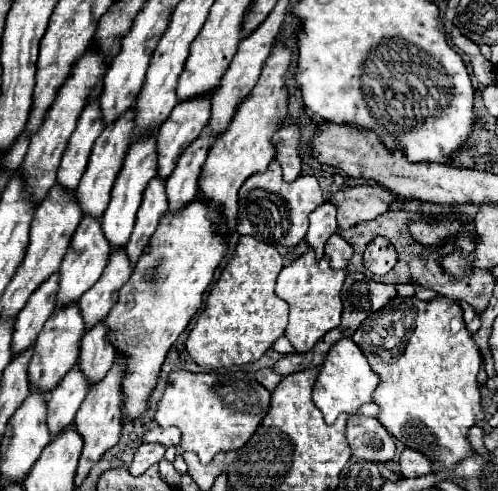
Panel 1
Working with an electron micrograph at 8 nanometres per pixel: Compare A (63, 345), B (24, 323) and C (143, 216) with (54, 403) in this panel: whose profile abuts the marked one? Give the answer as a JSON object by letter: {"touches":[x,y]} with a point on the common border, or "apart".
{"A":{"touches":[61,380]},"B":"apart","C":"apart"}

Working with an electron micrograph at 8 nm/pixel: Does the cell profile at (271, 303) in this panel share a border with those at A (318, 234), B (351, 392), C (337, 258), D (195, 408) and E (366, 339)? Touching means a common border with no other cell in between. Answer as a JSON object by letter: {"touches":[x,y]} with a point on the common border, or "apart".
{"A":"apart","B":"apart","C":"apart","D":{"touches":[226,368]},"E":"apart"}

